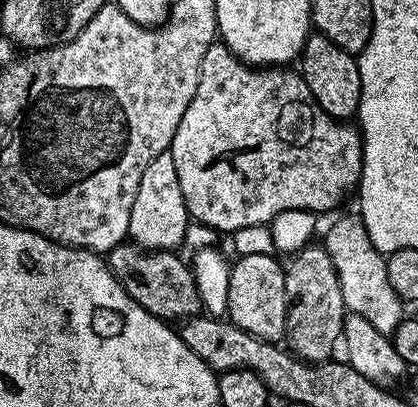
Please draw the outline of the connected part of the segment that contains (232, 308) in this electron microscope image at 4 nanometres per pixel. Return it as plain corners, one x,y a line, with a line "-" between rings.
260,254
240,256
232,263
231,284
227,288
227,318
251,336
280,343
285,337
289,298
285,294
285,266
275,259
273,254

